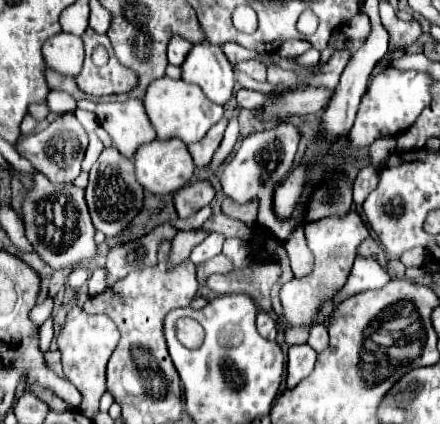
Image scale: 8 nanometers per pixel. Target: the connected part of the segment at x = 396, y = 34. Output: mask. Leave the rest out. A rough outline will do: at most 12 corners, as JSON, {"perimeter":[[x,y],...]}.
{"perimeter":[[416,18],[410,22],[390,20],[390,50],[404,50],[418,40],[422,26]]}

